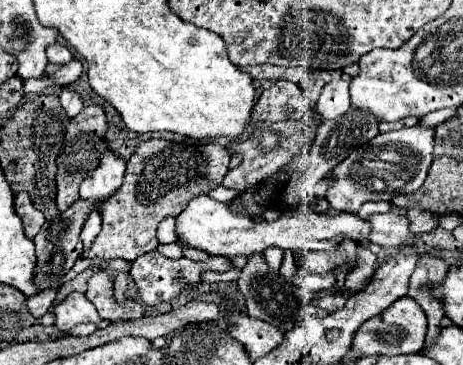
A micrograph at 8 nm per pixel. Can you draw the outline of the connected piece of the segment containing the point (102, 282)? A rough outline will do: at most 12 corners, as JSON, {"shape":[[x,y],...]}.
{"shape":[[95,271],[85,297],[109,321],[139,319],[143,307],[125,299],[117,303],[111,273]]}

